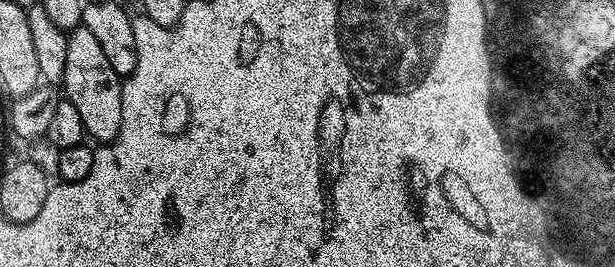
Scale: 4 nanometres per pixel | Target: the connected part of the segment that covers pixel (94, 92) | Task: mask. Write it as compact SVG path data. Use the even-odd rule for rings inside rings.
M82 26L67 32L65 74L61 92L69 102L73 102L81 122L85 122L87 136L92 141L110 144L117 138L121 130L121 94L123 93L121 78L113 70L113 66L109 66L109 61L105 59L105 53L101 51L96 36Z

